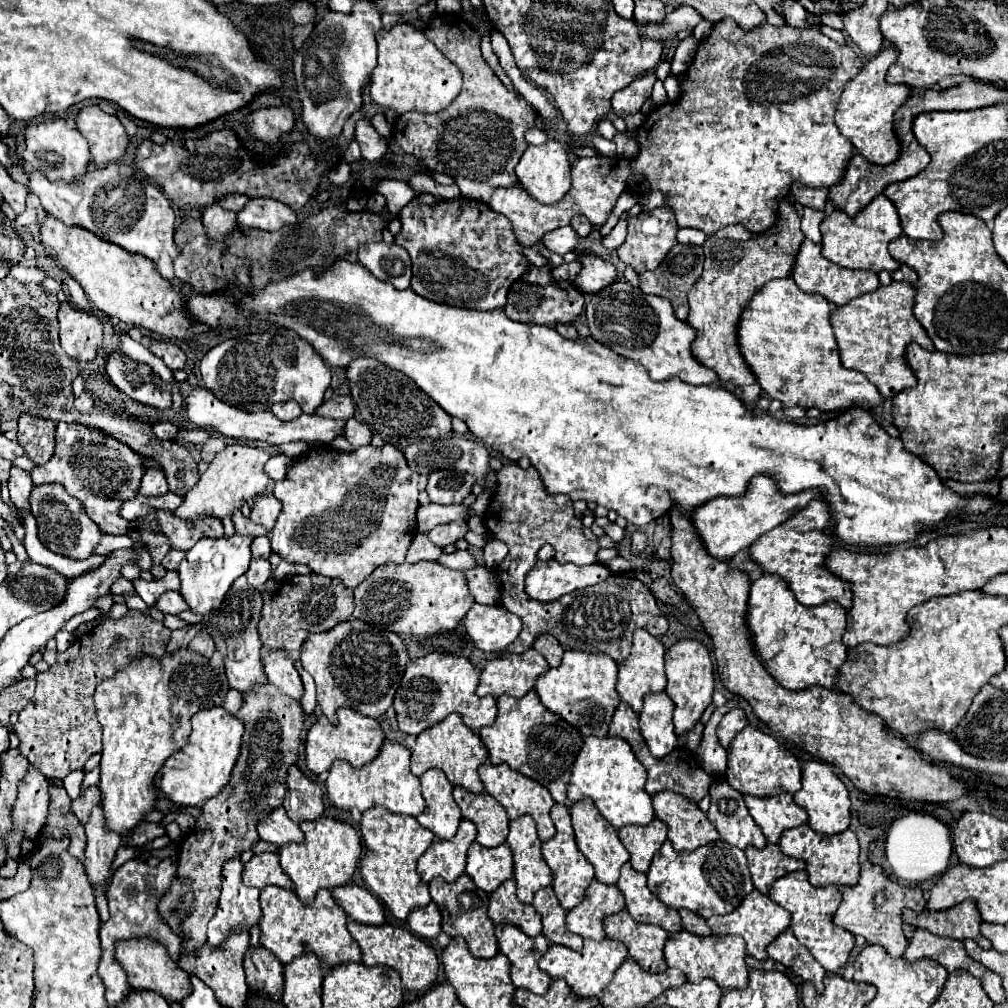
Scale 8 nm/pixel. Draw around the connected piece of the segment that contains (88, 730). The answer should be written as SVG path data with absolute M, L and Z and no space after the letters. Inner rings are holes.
M129 611L123 619L107 619L103 623L99 623L93 631L81 635L75 639L75 643L63 651L57 653L57 663L49 667L49 671L45 673L37 673L37 689L33 699L25 705L25 709L19 713L19 721L13 725L15 735L19 737L19 751L21 755L25 755L29 759L31 765L35 765L47 779L51 777L67 777L71 771L83 769L85 761L93 755L101 751L101 727L95 715L95 707L93 707L93 693L95 687L103 681L103 679L111 679L115 677L125 665L129 665L131 661L139 659L139 657L155 657L161 659L165 655L165 647L169 641L171 631L143 615L141 611Z

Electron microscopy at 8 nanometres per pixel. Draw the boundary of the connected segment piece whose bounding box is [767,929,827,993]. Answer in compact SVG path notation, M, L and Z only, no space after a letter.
M785 929L779 939L771 941L767 953L771 959L793 969L805 981L811 981L819 993L823 991L823 977L827 975L827 971L813 959L809 951L805 951L805 947L795 939L791 929Z

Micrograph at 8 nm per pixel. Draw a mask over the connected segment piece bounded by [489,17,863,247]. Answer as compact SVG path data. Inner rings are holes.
M721 19L715 29L711 31L711 35L699 43L697 47L697 53L693 57L693 63L691 67L687 69L687 83L681 87L681 97L679 101L675 103L665 103L657 109L653 109L647 119L643 121L643 125L639 127L639 131L635 133L637 135L637 141L639 141L639 155L637 159L621 159L621 157L603 157L603 155L597 155L597 157L589 157L589 159L577 159L573 161L573 169L571 169L571 189L567 191L567 195L555 203L555 205L543 205L539 203L529 195L527 191L523 191L523 187L499 187L499 191L495 191L495 195L491 197L491 203L489 207L501 215L505 215L511 225L513 225L513 233L517 237L517 241L523 245L523 247L533 247L541 241L541 237L547 233L547 231L553 231L563 225L569 225L571 217L575 213L583 213L593 225L603 225L605 219L611 215L619 195L623 191L633 191L637 193L637 189L641 191L653 191L653 189L659 189L663 193L667 193L667 203L673 211L675 211L675 217L677 217L677 223L679 227L695 227L695 229L701 229L705 235L713 235L715 231L727 227L727 225L743 225L747 231L751 233L763 233L767 231L771 225L775 225L777 221L777 209L779 209L779 203L787 197L789 189L791 189L791 183L803 183L805 187L833 187L835 183L839 183L839 179L843 179L845 175L845 169L847 169L847 163L851 159L851 155L855 153L855 147L851 147L849 139L843 137L843 133L839 131L839 127L835 127L835 111L837 111L837 103L839 103L839 97L841 97L841 91L845 87L847 81L851 81L859 71L863 69L863 61L859 59L859 55L849 47L849 45L839 45L835 43L833 39L829 39L827 35L823 35L821 31L815 31L815 27L811 29L795 29L795 27L773 27L769 23L763 23L763 27L755 27L755 31L743 31L741 27L735 27L735 21L733 19ZM637 175L641 175L643 183L637 183Z

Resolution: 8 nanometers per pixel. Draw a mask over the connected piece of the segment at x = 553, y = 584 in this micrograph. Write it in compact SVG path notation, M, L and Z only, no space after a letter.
M555 559L539 561L527 573L527 595L531 599L539 599L543 603L555 601L565 593L585 589L609 579L611 571L603 563L593 565L561 565Z

